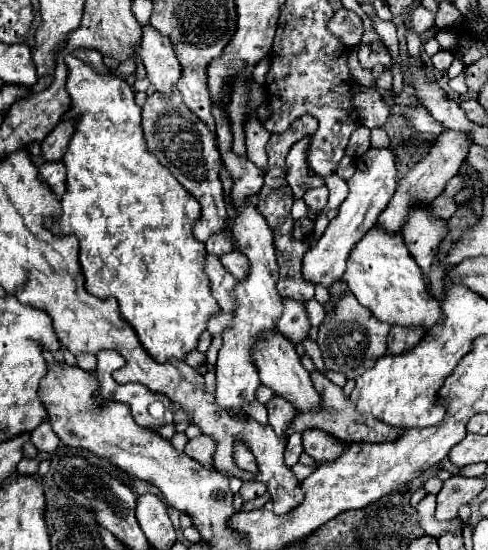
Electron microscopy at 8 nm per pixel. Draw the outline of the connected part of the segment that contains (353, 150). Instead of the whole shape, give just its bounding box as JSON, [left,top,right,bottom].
[347,127,369,157]

